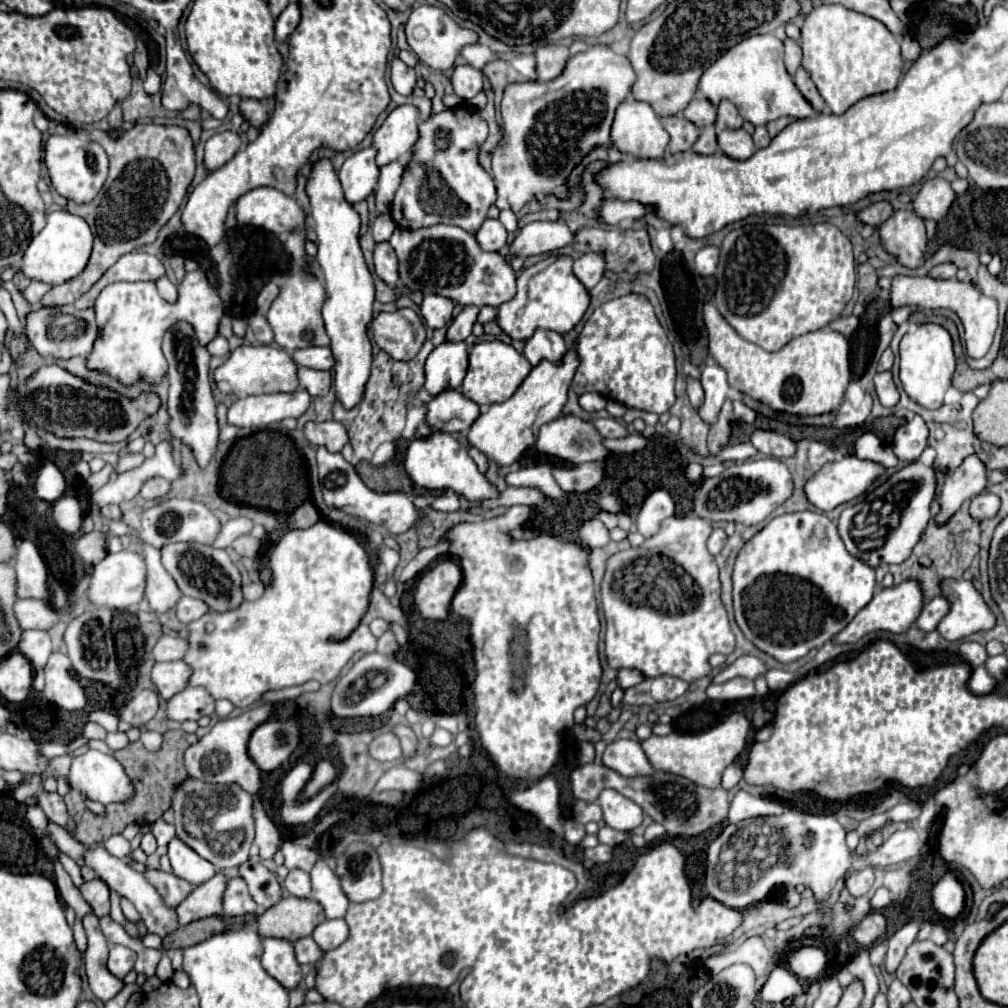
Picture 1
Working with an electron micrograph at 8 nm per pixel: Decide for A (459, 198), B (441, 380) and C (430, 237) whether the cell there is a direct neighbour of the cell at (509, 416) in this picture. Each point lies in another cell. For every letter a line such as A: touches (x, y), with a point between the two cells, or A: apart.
A: apart
B: apart
C: apart

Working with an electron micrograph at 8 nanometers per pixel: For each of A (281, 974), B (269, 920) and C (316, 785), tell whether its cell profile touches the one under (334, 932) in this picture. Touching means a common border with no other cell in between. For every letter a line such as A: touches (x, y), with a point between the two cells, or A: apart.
A: apart
B: touches (317, 924)
C: apart

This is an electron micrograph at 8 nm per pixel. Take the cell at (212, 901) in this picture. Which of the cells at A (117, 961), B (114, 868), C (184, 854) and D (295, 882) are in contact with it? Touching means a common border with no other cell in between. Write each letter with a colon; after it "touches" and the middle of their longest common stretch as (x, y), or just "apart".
A: apart
B: touches (177, 917)
C: touches (206, 881)
D: apart

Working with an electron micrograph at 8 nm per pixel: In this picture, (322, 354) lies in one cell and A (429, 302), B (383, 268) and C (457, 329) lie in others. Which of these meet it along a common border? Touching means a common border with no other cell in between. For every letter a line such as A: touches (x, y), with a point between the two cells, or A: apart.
A: apart
B: apart
C: apart

